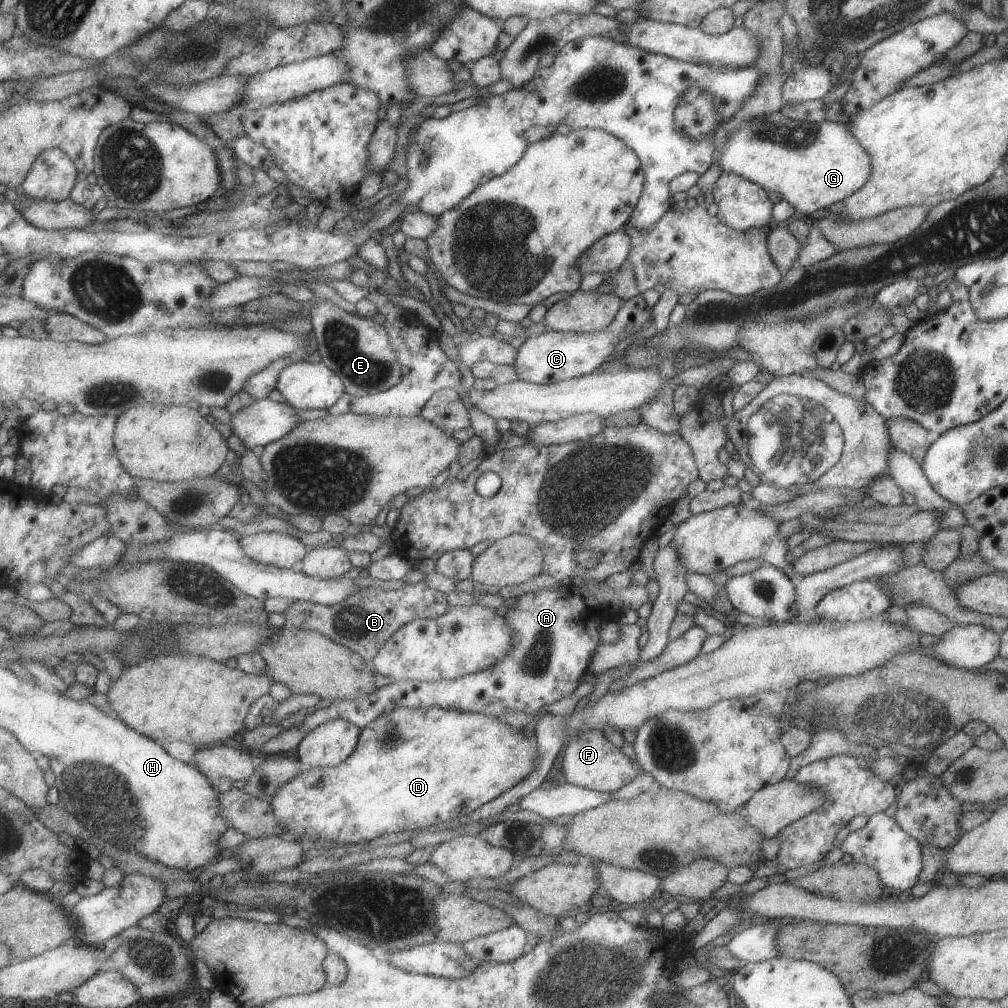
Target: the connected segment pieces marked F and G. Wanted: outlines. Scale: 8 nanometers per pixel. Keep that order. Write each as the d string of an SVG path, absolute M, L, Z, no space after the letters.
M587 730L581 735L573 736L567 744L561 772L564 781L587 788L599 793L615 793L623 790L628 783L642 770L636 763L632 763L626 754L623 754L617 746L610 744L603 732Z
M768 113L744 121L727 136L718 155L716 164L723 173L738 175L748 182L757 184L767 192L783 197L795 211L809 215L819 208L843 201L865 184L870 174L870 161L863 148L849 132L845 122L824 121L819 125L799 123L787 119L782 113Z

